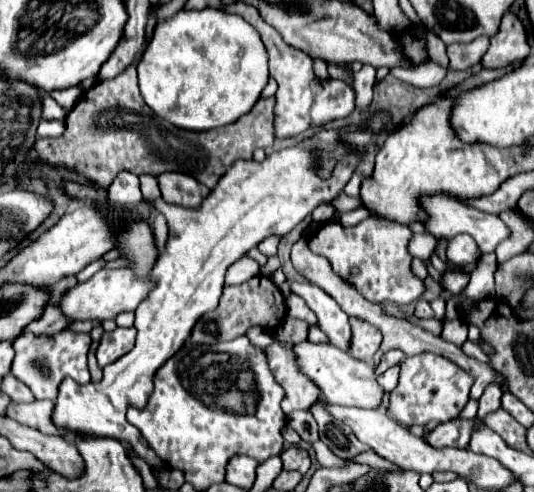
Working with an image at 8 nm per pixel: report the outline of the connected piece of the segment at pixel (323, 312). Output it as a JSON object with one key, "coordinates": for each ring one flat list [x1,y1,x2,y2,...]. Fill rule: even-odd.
{"coordinates":[[291,283,291,291,301,295,305,303,313,309,313,313,317,315,317,325,329,337,329,341,335,347,349,351,351,325,349,325,347,313,339,307,339,303,331,295,327,295,323,289,309,283]]}

